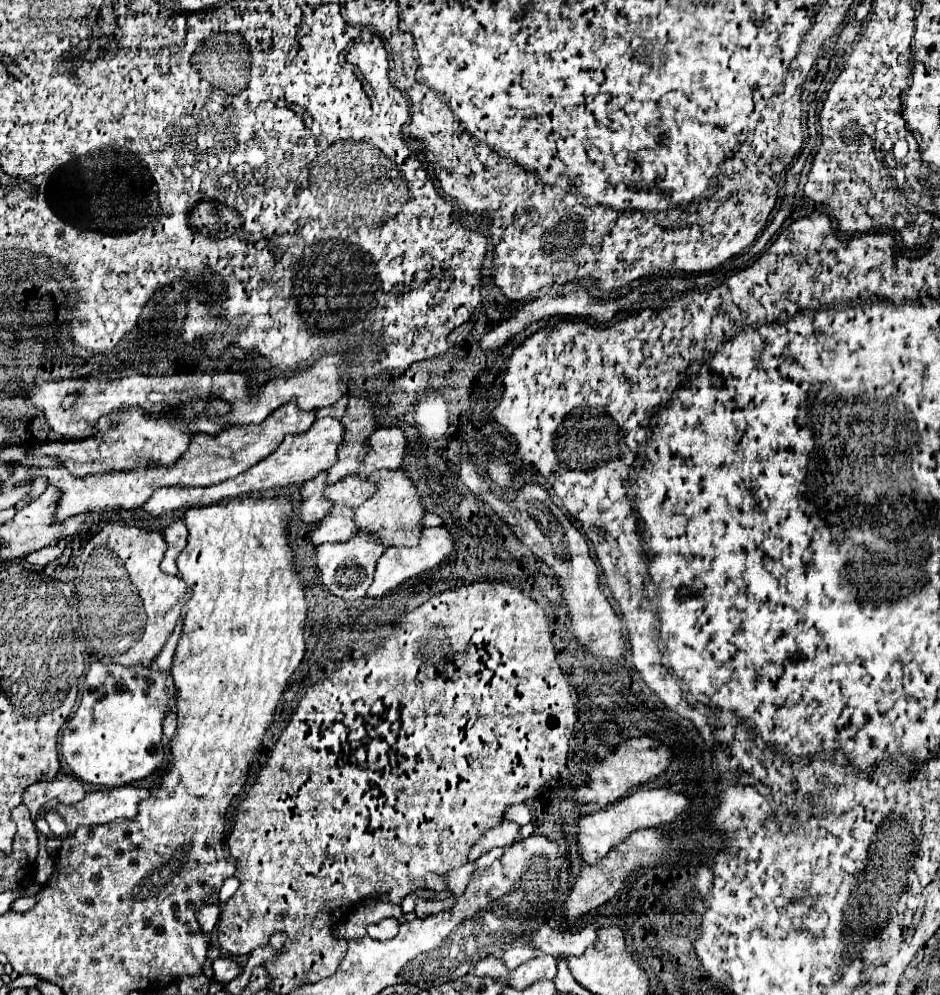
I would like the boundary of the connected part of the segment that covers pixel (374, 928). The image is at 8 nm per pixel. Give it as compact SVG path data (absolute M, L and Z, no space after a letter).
M393 917L381 919L381 921L375 923L375 925L367 925L369 937L373 937L373 939L377 939L377 941L387 941L387 939L391 939L393 935L397 935L397 931L399 931L399 921L393 919Z

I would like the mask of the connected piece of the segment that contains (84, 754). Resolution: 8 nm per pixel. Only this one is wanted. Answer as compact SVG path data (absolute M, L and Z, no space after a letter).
M91 663L79 709L67 721L59 749L71 775L97 787L121 787L149 777L163 765L161 723L167 705L175 705L171 673Z

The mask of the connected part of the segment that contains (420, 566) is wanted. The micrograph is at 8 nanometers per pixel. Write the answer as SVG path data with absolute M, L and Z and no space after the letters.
M425 527L421 531L417 547L401 547L401 549L389 547L389 549L385 549L381 559L377 561L375 577L373 577L373 583L367 589L367 597L383 597L385 593L389 593L399 583L439 565L451 551L453 551L453 537L449 535L449 531L445 527Z

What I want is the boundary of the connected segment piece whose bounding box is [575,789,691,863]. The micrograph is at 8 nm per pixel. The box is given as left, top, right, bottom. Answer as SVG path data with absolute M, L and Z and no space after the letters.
M639 789L631 793L629 797L619 799L613 803L609 809L601 809L595 813L589 813L581 817L575 823L575 833L577 833L577 845L579 845L579 855L585 863L595 863L603 859L613 845L619 845L629 833L637 829L647 829L647 827L659 827L665 823L675 821L683 811L689 807L689 799L681 793L673 793L667 789Z

